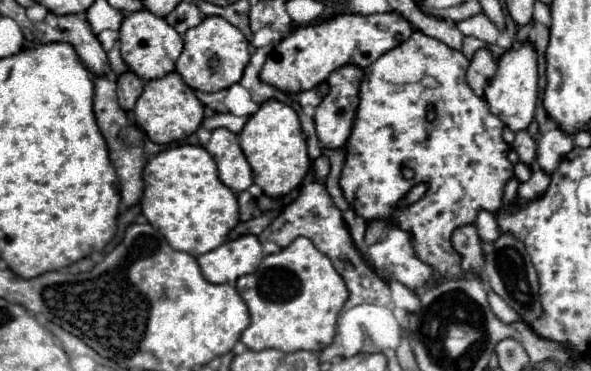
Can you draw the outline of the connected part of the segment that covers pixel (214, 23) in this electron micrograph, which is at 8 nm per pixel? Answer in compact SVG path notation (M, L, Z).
M208 16L184 34L184 50L176 62L176 72L192 90L220 92L240 82L248 60L250 50L246 36L224 18Z

